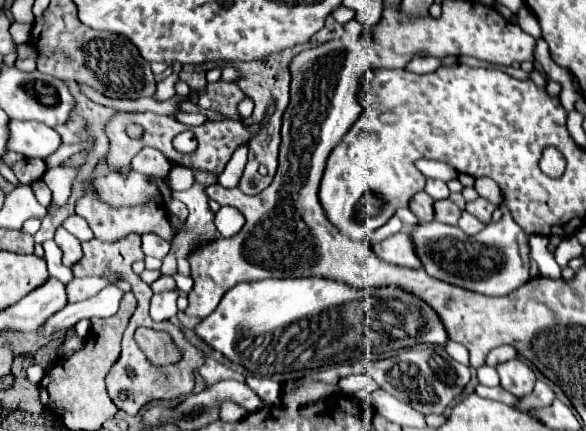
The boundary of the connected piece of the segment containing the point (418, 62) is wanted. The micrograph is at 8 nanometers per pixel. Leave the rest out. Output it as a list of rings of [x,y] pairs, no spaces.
[[[414,57],[406,69],[408,71],[414,71],[414,73],[428,73],[428,71],[436,71],[438,67],[442,65],[442,59],[440,57]]]

